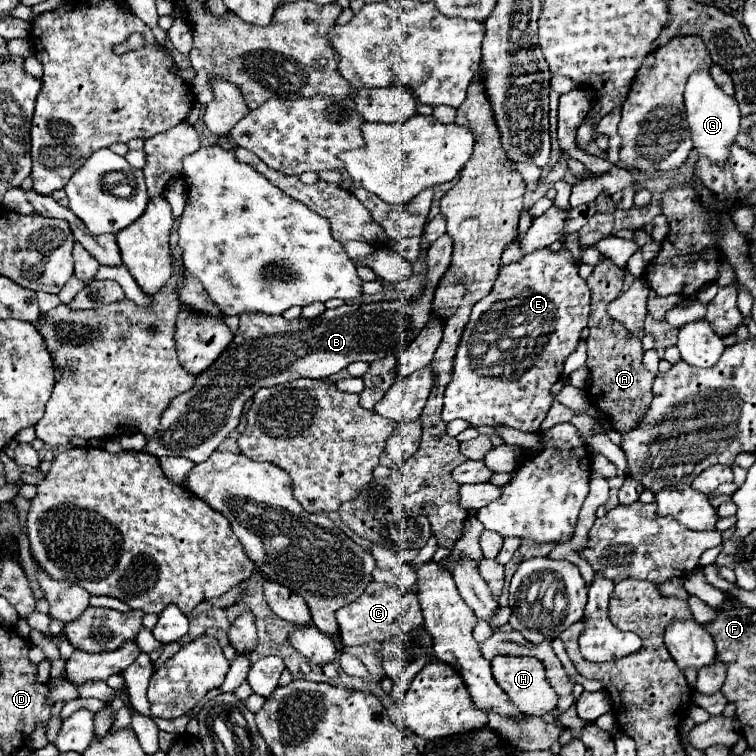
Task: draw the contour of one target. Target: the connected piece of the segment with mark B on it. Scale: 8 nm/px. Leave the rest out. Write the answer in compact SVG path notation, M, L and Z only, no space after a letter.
M448 234L430 244L426 258L426 292L414 302L394 300L362 306L344 304L336 310L326 310L312 320L286 320L284 316L262 312L240 316L240 328L232 342L208 370L196 376L196 382L188 392L182 392L172 400L164 410L156 440L150 438L150 446L144 450L154 456L186 456L192 462L208 460L218 444L238 426L246 400L250 400L260 388L286 384L296 378L330 378L356 360L374 362L388 354L400 356L428 320L434 288L450 268L452 250L454 242Z

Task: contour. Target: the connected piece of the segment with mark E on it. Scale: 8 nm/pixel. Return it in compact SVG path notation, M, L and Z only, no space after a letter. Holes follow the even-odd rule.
M544 248L544 250L540 250L540 252L526 254L526 256L522 256L518 262L512 262L512 264L500 268L492 292L490 292L486 298L482 298L478 304L474 304L472 314L470 314L470 320L468 320L468 324L464 326L462 338L460 338L460 342L458 342L456 356L454 356L454 360L452 360L452 380L448 382L448 386L446 386L446 390L444 390L444 420L450 422L450 420L456 420L456 418L462 418L462 420L466 420L470 426L504 424L504 426L510 426L510 428L516 428L516 430L522 430L522 432L536 432L536 428L540 428L540 424L542 424L542 420L546 418L548 408L550 408L550 404L552 404L552 400L554 400L550 388L554 386L554 382L560 380L560 376L562 376L562 364L564 364L566 356L576 350L576 346L578 346L578 342L580 342L580 336L582 336L582 330L586 328L588 312L590 312L590 290L588 290L586 280L580 278L580 274L578 274L578 262L574 260L574 256L572 256L570 250L552 252L552 250ZM478 348L486 348L486 352L484 352L484 354L478 354L478 352L480 352Z

